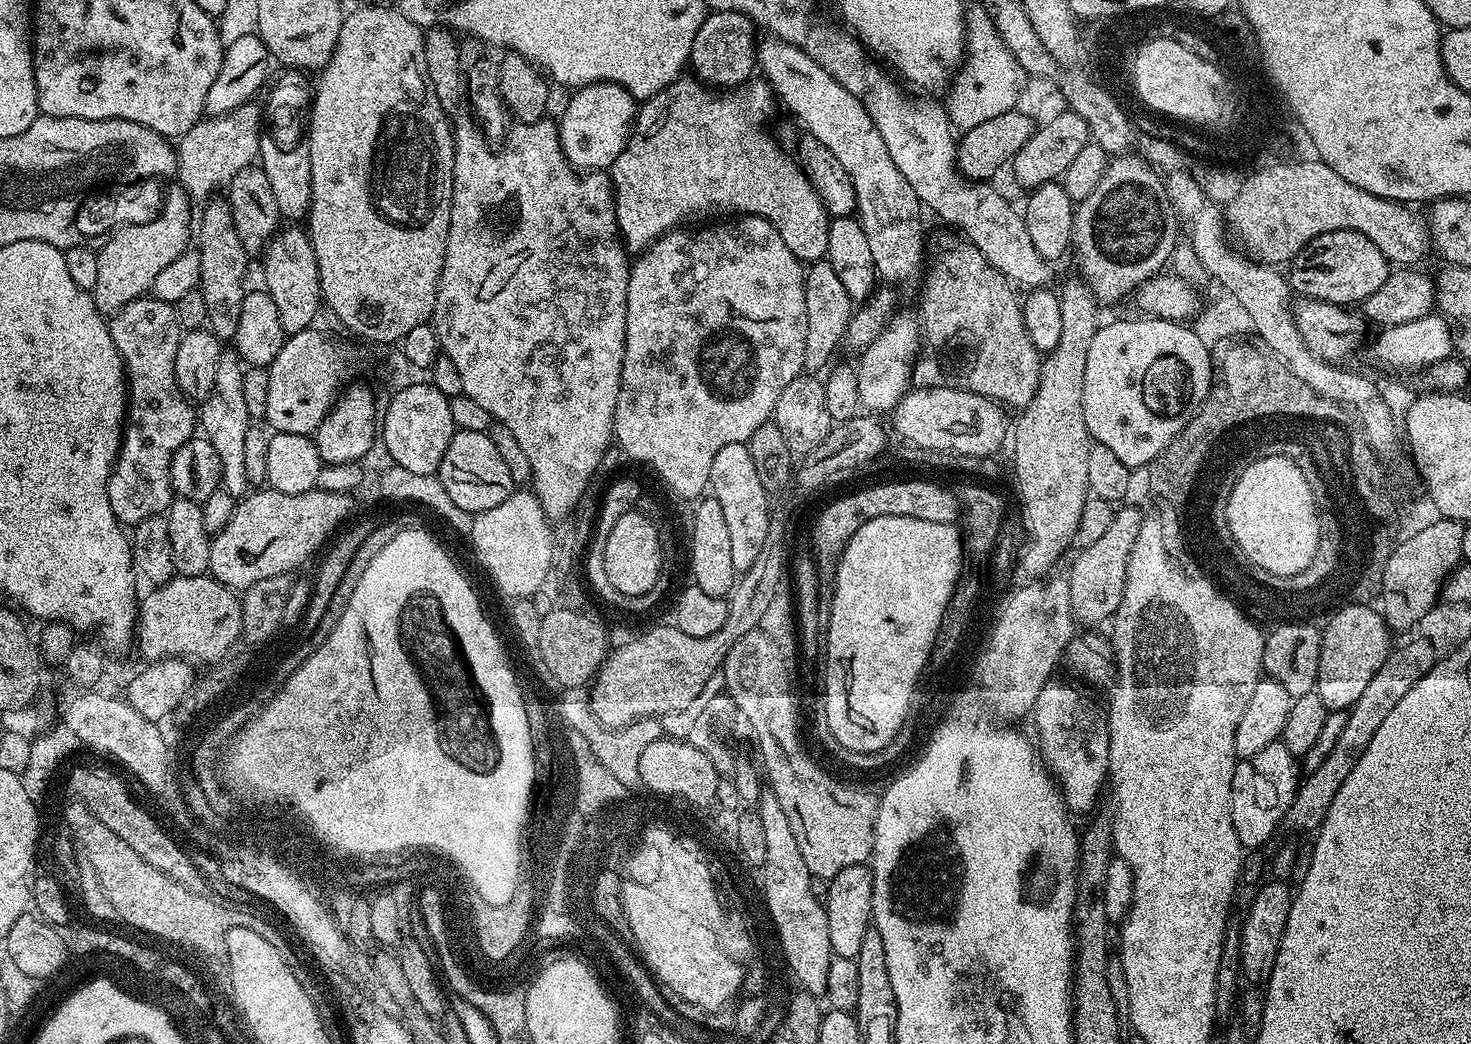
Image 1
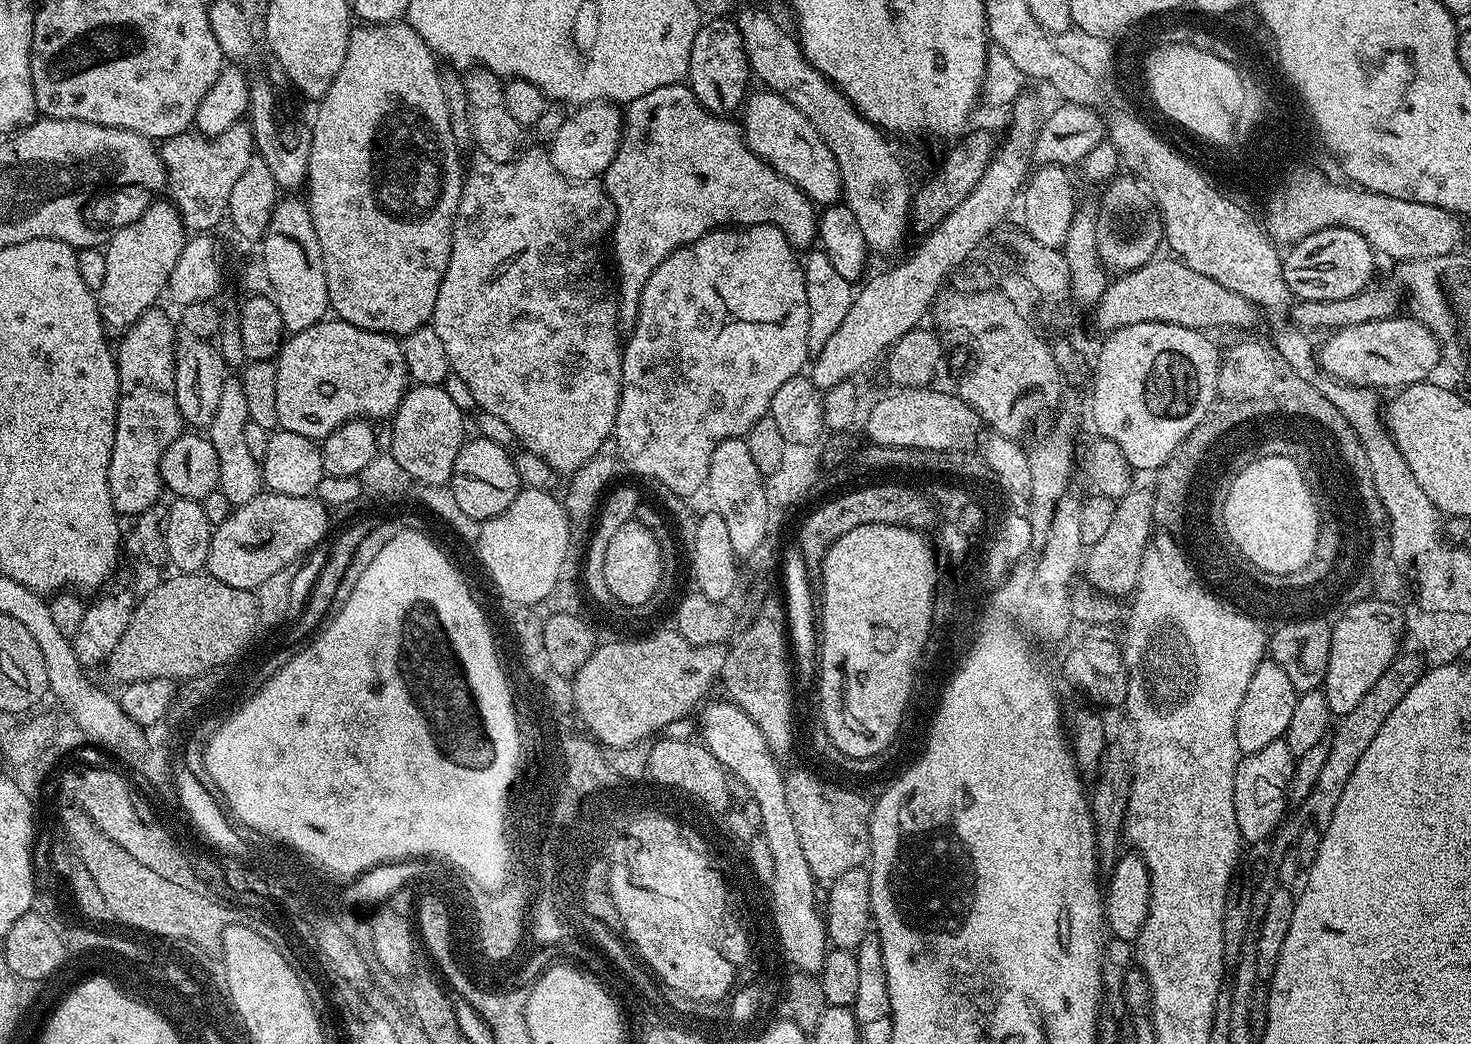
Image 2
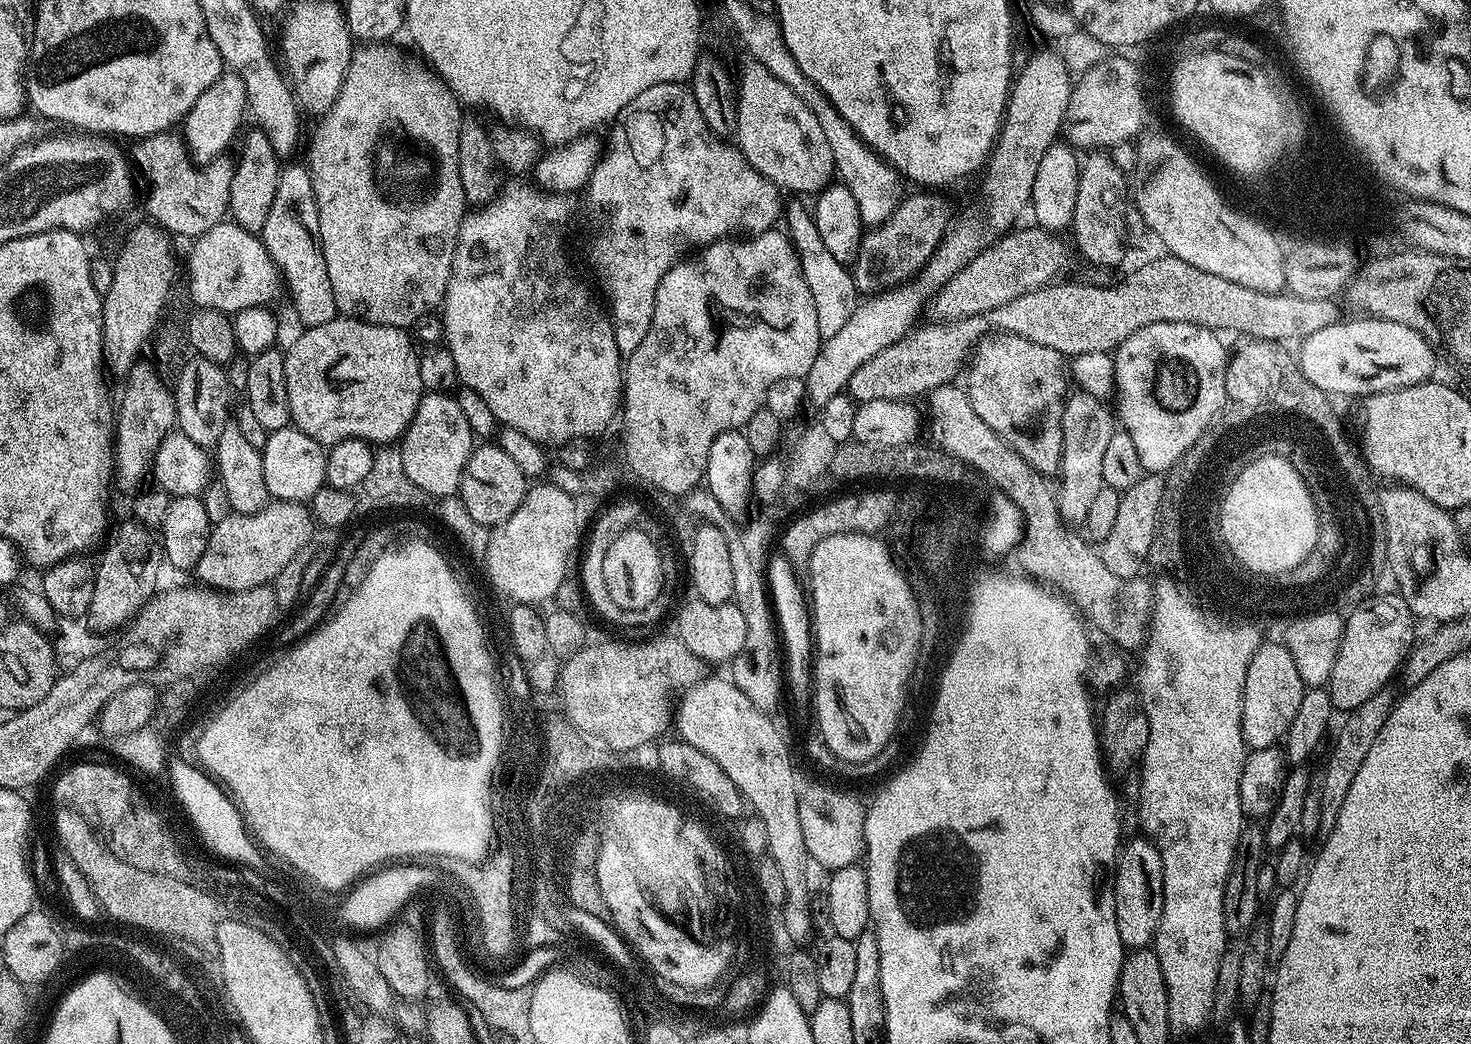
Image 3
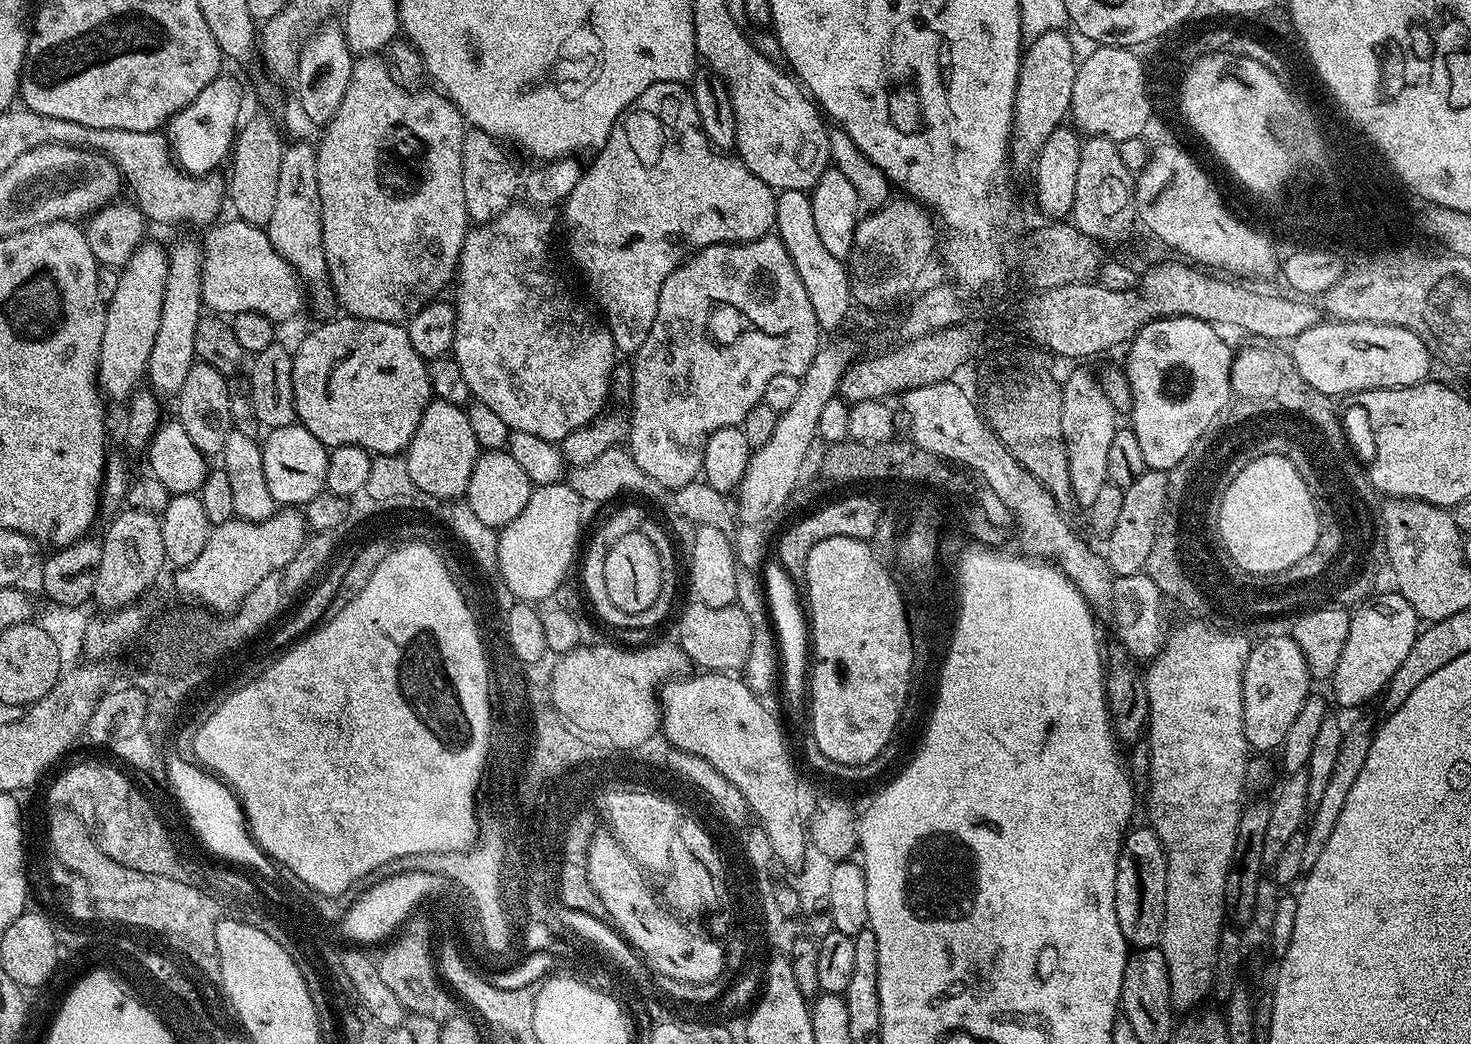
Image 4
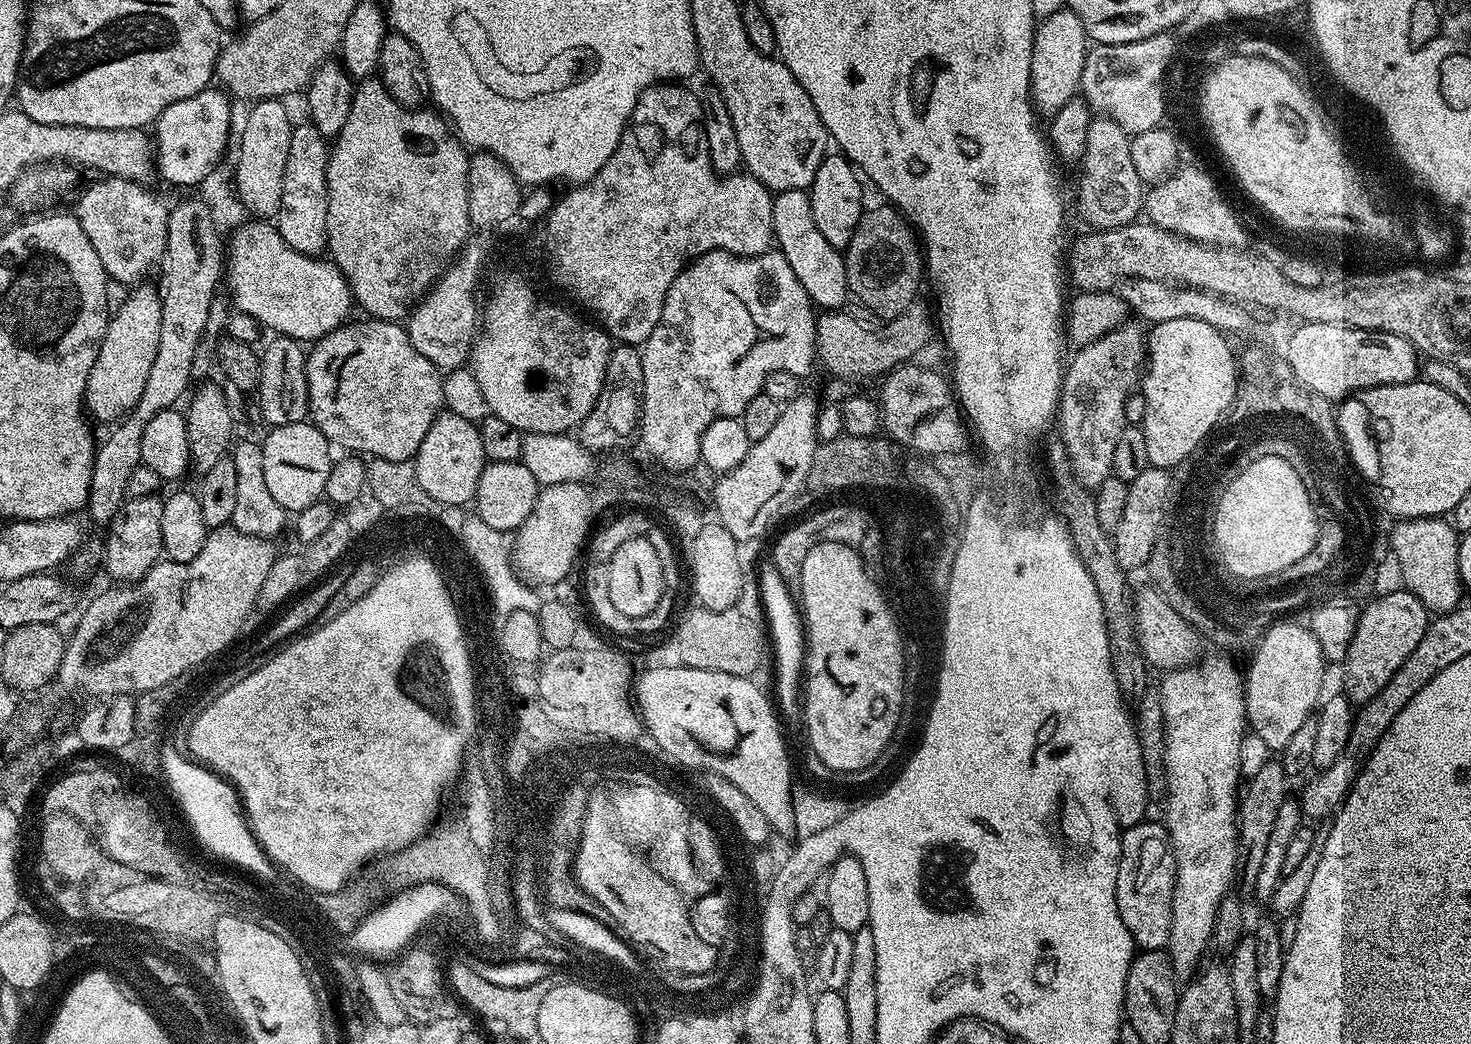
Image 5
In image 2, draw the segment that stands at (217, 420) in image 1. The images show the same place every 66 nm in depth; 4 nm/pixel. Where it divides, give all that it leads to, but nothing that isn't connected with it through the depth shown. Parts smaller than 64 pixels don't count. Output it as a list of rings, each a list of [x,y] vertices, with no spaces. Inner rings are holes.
[[[229,378],[222,386],[222,399],[218,402],[218,410],[214,410],[212,423],[206,429],[206,435],[218,454],[218,489],[233,506],[250,502],[250,498],[259,496],[262,491],[262,464],[246,447],[246,426],[249,424],[246,410],[246,394],[242,390],[239,379]]]

